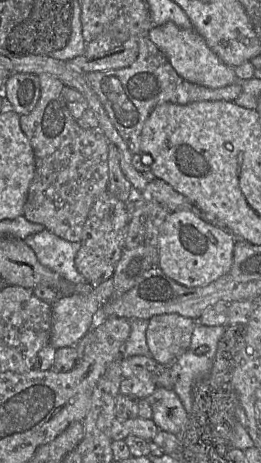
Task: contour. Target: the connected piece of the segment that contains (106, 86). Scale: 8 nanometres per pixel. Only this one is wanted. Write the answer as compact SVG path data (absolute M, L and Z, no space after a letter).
M149 34L139 35L136 38L136 43L138 47L138 56L135 62L130 66L116 70L93 71L87 73L87 79L91 87L98 95L113 125L116 127L133 155L141 153L140 137L143 126L153 109L158 105L167 102L186 105L198 101L234 101L242 91L242 85L239 81L223 88L208 88L189 82L176 72L164 53L152 42Z

